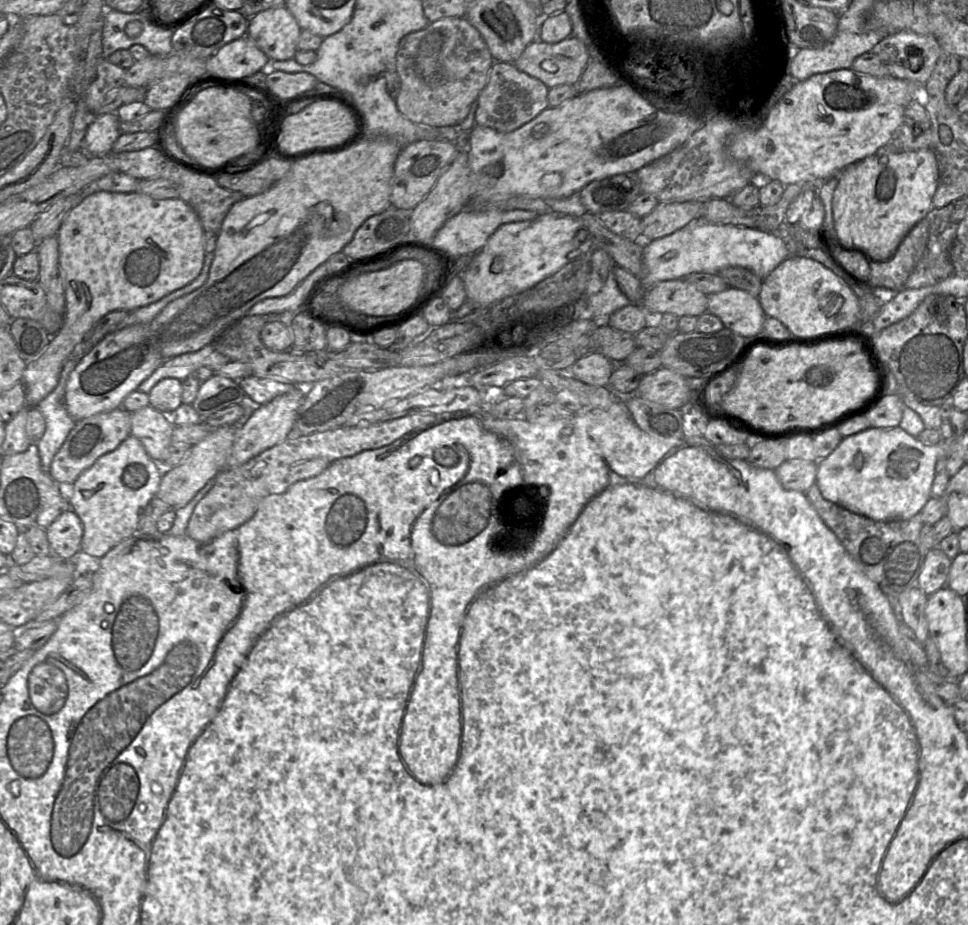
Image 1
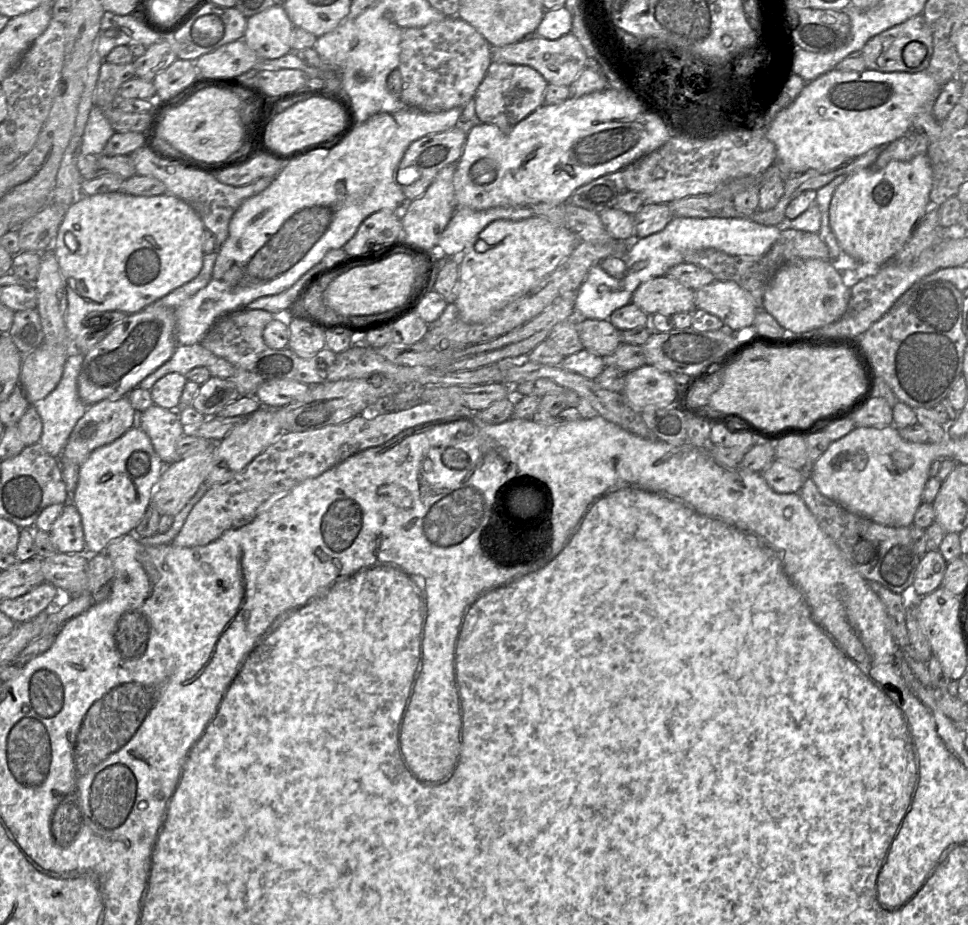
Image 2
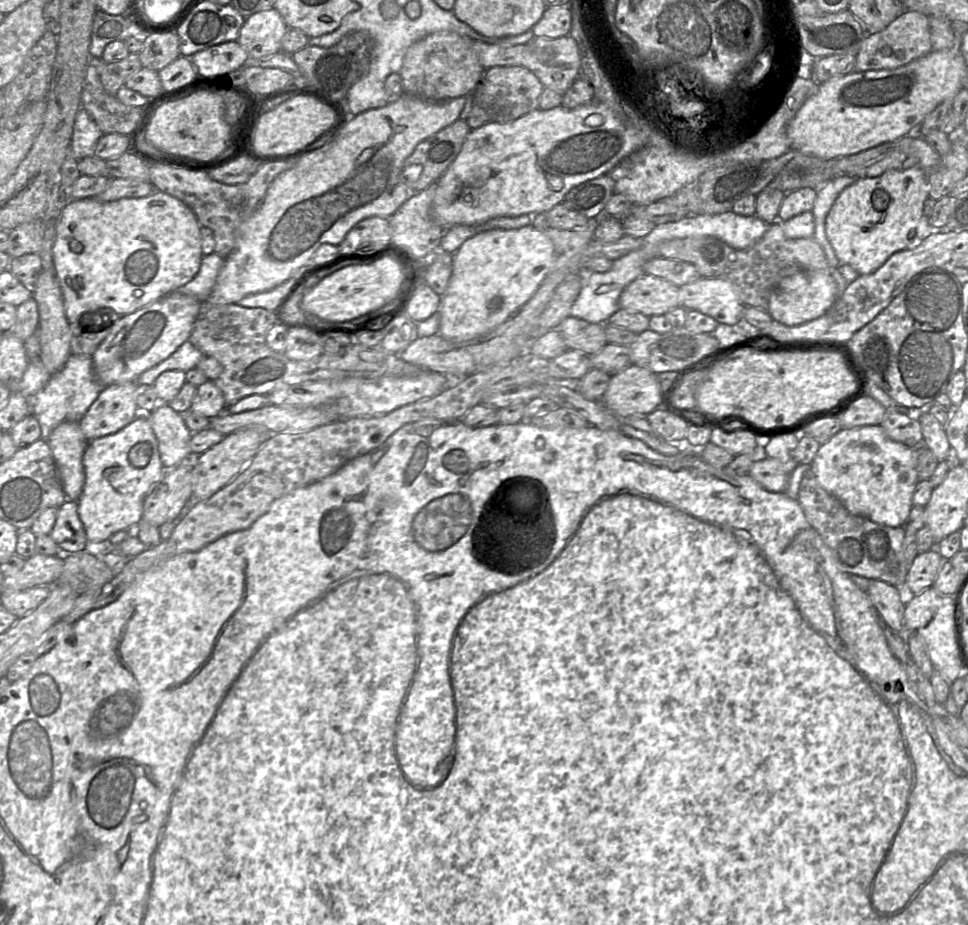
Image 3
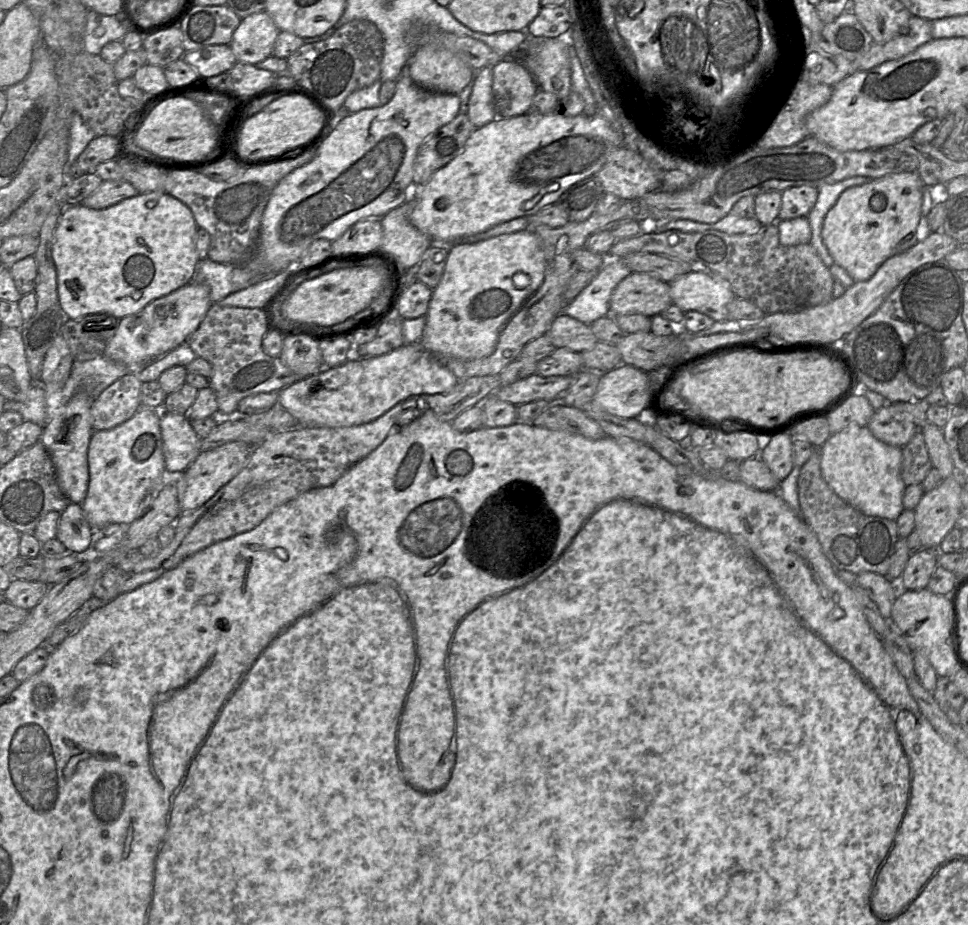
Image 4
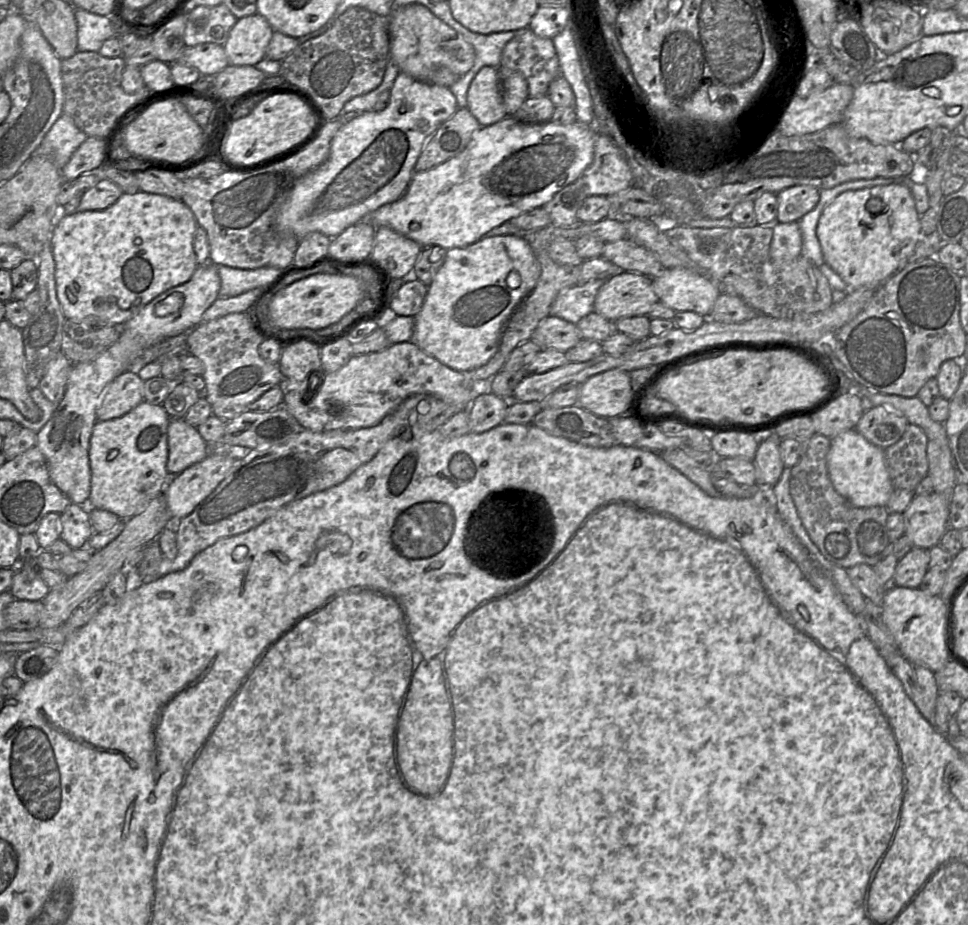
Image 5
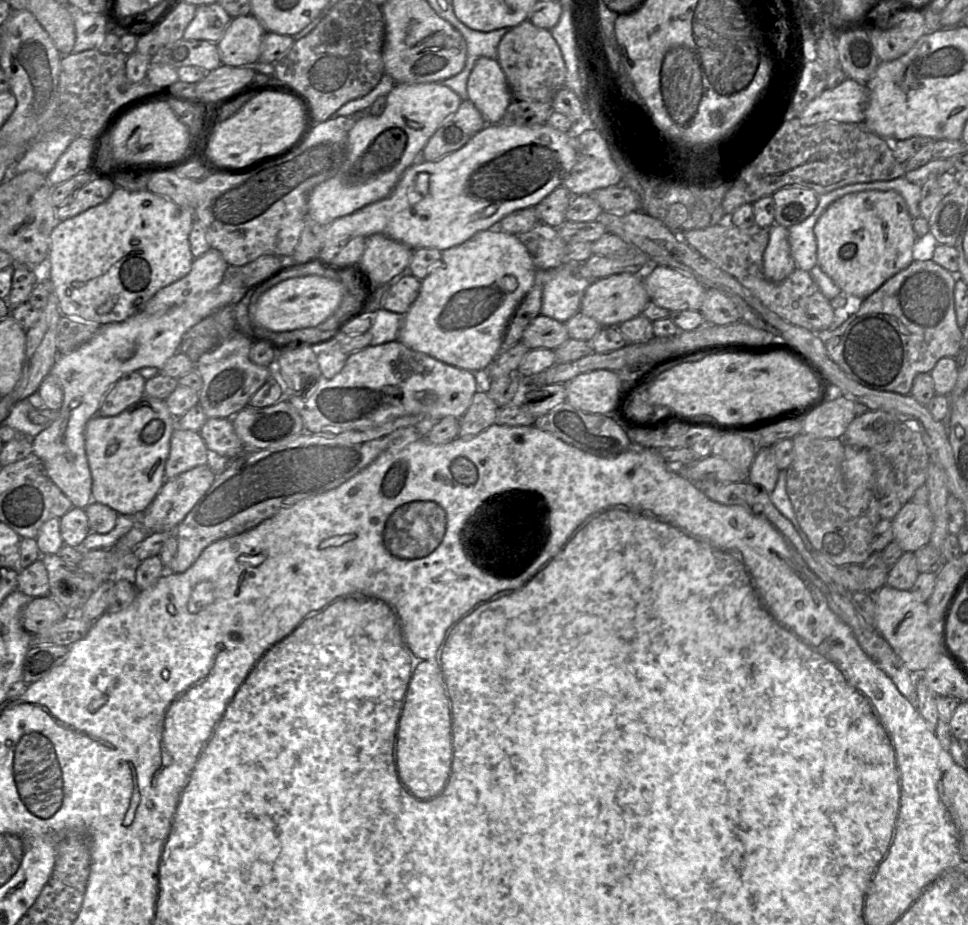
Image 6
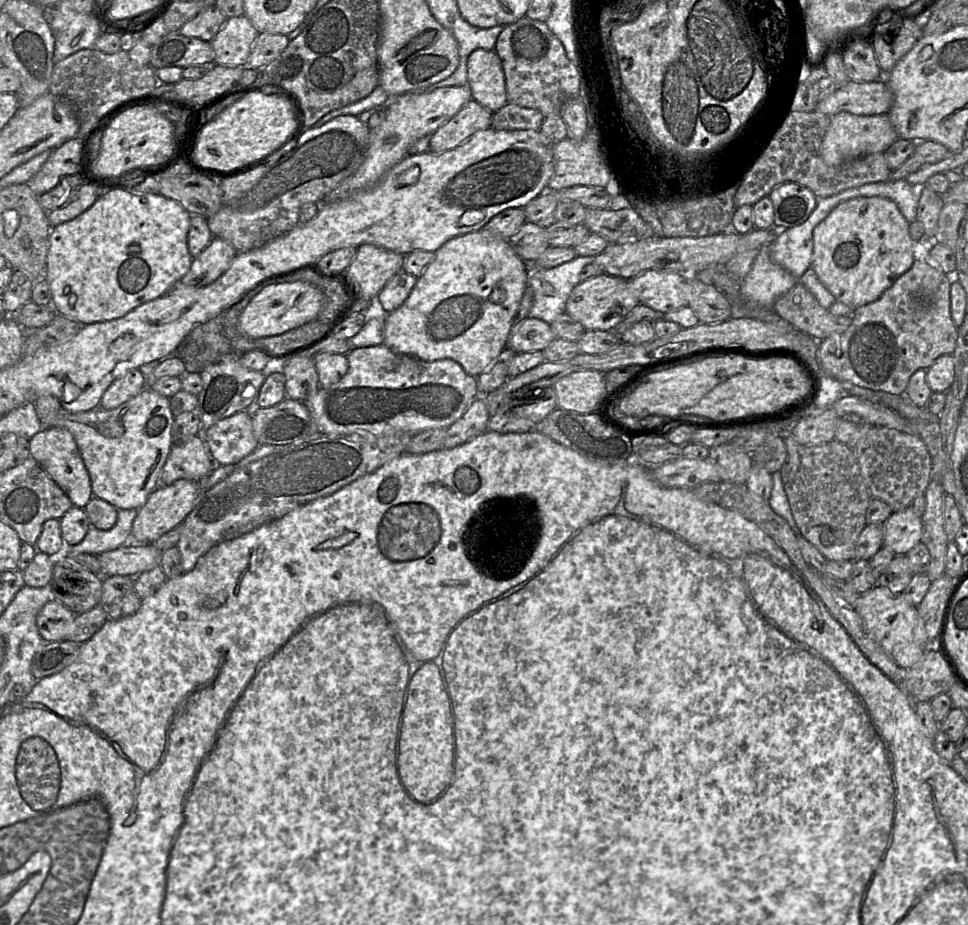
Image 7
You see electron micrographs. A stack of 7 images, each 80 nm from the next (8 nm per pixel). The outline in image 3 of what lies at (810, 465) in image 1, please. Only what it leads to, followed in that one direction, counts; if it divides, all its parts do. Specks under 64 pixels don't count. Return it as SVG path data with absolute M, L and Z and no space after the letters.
M763 457L752 464L748 475L770 492L785 493L790 474L778 460Z

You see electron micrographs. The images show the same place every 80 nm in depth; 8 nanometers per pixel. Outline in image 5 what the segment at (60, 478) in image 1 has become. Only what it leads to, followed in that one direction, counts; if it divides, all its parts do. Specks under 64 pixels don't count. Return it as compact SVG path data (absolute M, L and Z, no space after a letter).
M133 371L117 376L102 395L97 421L120 418L144 401L144 381Z

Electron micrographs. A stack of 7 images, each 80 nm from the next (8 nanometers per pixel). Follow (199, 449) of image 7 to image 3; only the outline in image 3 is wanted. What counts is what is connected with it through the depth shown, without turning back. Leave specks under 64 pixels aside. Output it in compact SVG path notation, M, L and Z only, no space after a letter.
M159 403L156 409L147 415L153 432L157 438L160 460L165 469L173 469L188 457L198 456L191 455L189 442L193 433L187 428L182 414L173 410L168 404Z

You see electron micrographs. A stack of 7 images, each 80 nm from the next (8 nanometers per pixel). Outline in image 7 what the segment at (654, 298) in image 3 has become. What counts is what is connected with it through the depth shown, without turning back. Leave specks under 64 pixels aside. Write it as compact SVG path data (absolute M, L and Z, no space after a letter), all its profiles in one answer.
M602 273L581 281L574 287L566 302L565 313L578 321L586 331L607 331L617 329L627 314L638 304L638 298L627 280Z

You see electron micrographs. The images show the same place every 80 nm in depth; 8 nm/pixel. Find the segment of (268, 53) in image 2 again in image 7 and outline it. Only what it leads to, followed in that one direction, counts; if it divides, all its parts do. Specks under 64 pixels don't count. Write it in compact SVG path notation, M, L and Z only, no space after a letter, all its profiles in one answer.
M246 15L228 18L210 41L214 63L228 67L245 65L259 32Z

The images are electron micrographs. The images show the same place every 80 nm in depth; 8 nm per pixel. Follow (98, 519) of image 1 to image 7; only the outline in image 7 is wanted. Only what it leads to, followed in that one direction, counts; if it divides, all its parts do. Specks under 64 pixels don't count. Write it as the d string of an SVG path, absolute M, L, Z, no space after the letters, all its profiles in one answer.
M145 387L137 396L112 410L105 410L100 406L98 406L90 411L72 414L65 411L62 408L57 414L57 416L50 423L46 423L44 426L64 428L72 434L77 444L77 447L80 451L86 469L89 473L92 493L94 497L100 498L108 502L109 504L113 505L117 510L126 510L126 509L139 510L146 503L150 494L159 486L159 475L161 473L164 464L166 463L166 460L170 454L172 446L174 445L173 443L174 419L175 417L173 416L170 408L170 399L168 397L156 393L155 391L153 391L148 387Z

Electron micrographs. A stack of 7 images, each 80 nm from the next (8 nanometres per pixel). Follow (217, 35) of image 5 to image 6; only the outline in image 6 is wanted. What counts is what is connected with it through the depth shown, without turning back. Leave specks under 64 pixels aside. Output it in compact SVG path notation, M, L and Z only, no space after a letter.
M218 3L197 6L193 20L186 27L183 39L207 40L218 44L232 17Z

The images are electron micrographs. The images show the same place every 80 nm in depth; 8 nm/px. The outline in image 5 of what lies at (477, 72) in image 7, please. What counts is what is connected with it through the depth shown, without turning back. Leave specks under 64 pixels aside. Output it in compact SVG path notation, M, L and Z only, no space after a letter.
M484 66L478 71L468 88L467 108L481 126L494 124L507 116L497 68Z

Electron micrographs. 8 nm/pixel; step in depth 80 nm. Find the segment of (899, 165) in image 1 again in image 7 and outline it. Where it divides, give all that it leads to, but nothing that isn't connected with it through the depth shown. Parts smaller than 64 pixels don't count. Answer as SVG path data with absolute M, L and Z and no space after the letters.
M857 197L840 203L813 230L811 266L835 300L857 309L878 300L913 265L910 222L884 197Z

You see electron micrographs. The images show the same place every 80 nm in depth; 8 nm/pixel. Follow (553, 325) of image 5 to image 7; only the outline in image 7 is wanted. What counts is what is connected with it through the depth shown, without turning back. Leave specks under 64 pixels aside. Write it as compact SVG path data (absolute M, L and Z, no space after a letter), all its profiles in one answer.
M532 317L523 320L515 318L507 347L515 353L543 351L555 339L550 324Z

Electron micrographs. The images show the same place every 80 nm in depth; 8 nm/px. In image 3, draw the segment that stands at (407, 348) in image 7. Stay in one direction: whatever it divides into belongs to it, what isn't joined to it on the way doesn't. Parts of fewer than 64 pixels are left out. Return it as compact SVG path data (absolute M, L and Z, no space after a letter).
M533 225L479 233L467 239L452 255L452 275L438 308L440 326L437 334L453 341L478 338L504 323L532 297L555 264L552 241Z

